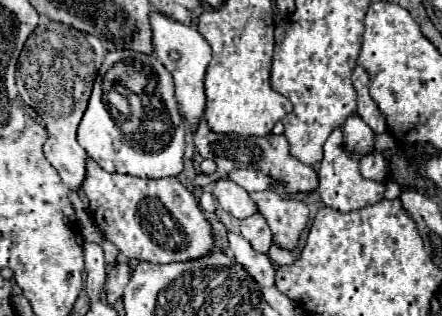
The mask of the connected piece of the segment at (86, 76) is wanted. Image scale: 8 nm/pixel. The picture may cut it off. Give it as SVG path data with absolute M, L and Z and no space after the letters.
M45 19L29 35L17 63L17 89L25 105L29 105L45 123L47 141L43 153L55 167L69 189L79 189L85 179L87 153L77 143L77 127L87 109L91 87L107 51L95 35L77 31L69 25Z

